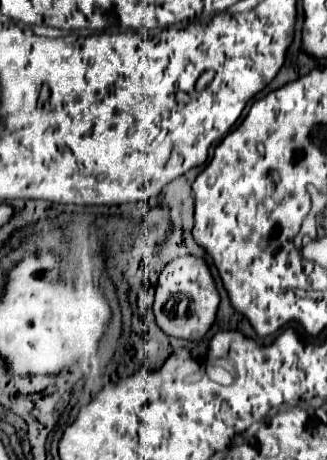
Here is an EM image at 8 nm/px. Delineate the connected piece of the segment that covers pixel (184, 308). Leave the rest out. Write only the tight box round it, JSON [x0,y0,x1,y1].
[155,255,219,343]

